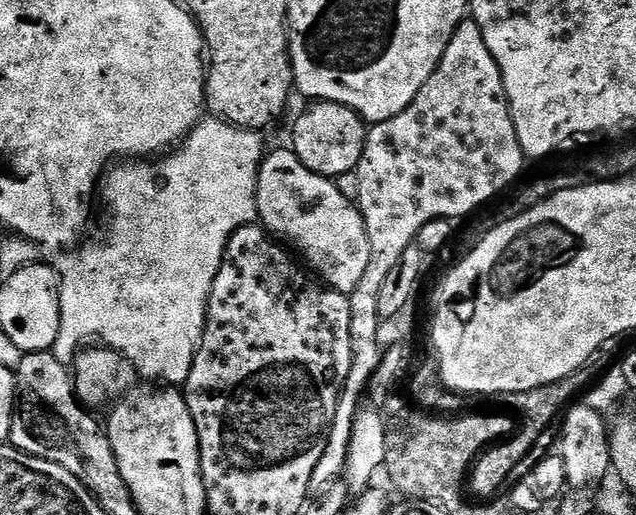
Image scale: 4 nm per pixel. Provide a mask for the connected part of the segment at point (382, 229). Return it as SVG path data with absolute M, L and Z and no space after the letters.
M472 19L462 21L456 27L452 39L448 39L448 47L444 47L444 55L436 71L432 71L428 83L420 87L420 95L416 95L416 99L412 99L412 103L407 109L400 111L400 115L371 124L366 134L364 151L356 170L360 179L360 195L356 204L368 231L370 258L356 291L348 295L352 319L352 367L348 371L348 379L342 384L342 394L338 396L336 415L332 419L326 450L324 455L320 455L320 463L316 463L312 479L306 484L306 492L311 498L323 497L330 488L339 484L345 474L354 416L363 404L362 396L366 393L366 384L369 386L373 382L378 370L380 286L384 284L384 279L388 279L392 267L400 263L409 245L417 242L418 232L420 227L424 227L424 223L468 216L473 209L478 209L485 201L492 200L505 185L512 184L521 175L522 161L524 162L524 154L516 135L516 127L512 123L512 111L508 95L504 91L500 67L492 51L488 51L484 35L476 22Z

